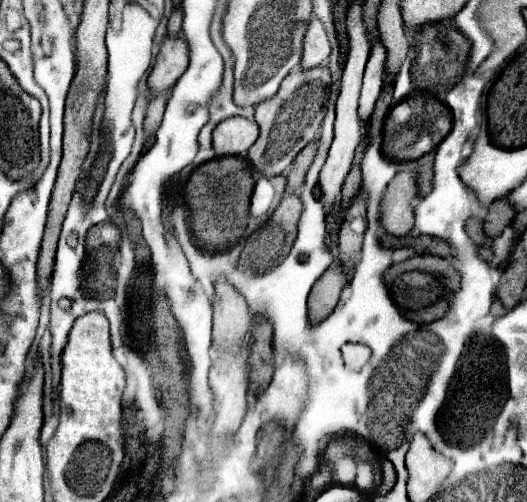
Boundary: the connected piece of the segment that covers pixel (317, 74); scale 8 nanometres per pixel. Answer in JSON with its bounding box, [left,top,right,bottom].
[248,66,330,176]

